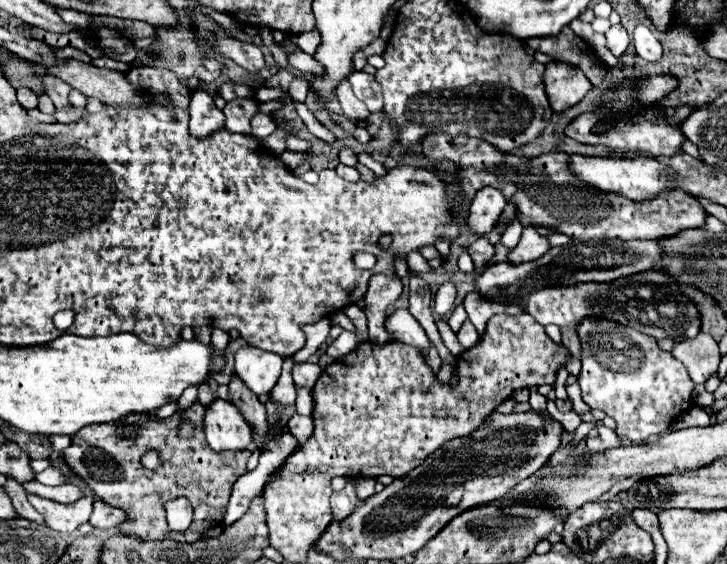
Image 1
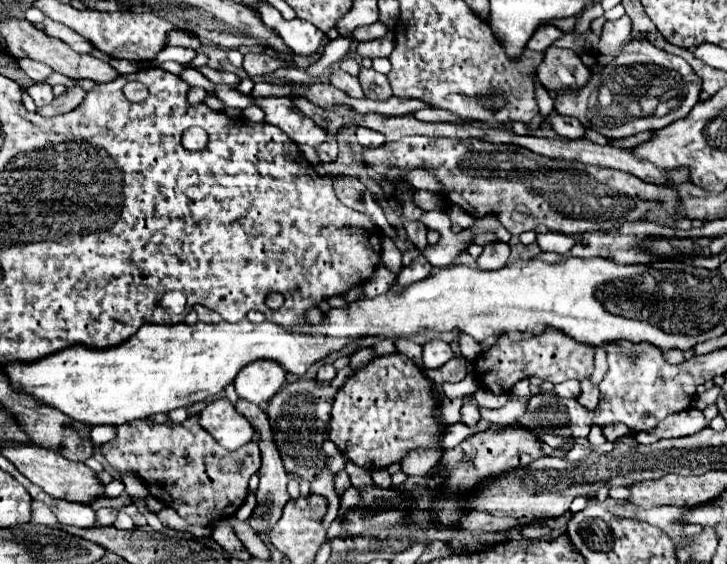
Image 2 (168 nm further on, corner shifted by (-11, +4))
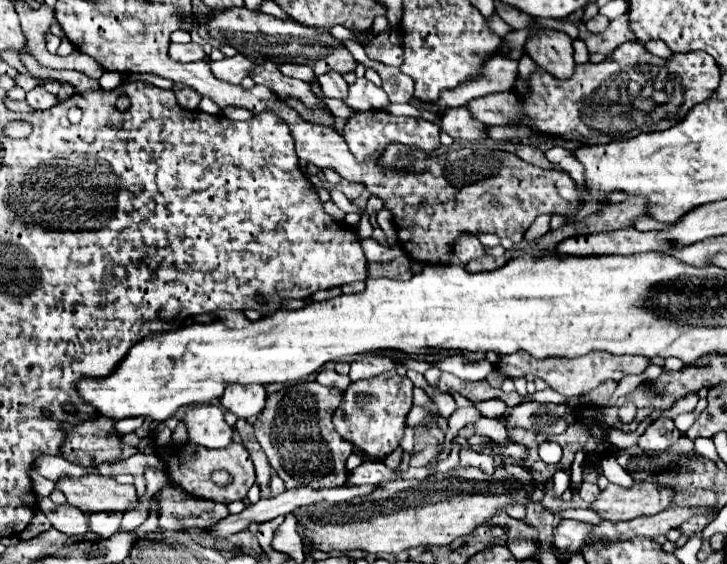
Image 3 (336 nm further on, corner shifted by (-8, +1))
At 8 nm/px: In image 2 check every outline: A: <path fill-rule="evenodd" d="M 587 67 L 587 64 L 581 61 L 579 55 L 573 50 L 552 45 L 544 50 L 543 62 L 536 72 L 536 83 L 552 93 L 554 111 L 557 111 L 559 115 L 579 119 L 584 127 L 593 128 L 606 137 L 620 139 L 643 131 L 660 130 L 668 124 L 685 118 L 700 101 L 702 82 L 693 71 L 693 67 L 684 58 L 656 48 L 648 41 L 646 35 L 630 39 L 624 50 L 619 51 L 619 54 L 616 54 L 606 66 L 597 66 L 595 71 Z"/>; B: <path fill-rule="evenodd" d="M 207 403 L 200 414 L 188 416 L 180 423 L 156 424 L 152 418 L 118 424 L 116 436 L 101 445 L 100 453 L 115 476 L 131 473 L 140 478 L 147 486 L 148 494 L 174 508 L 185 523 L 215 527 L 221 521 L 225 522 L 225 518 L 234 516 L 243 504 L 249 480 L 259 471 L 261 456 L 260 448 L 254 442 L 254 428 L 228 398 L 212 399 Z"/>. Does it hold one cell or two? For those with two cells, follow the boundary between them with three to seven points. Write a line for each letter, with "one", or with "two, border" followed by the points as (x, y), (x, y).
A: two, border (592, 71), (583, 87), (575, 90), (564, 89), (553, 96)
B: two, border (200, 414), (200, 425), (225, 448), (233, 450), (248, 441), (253, 441)

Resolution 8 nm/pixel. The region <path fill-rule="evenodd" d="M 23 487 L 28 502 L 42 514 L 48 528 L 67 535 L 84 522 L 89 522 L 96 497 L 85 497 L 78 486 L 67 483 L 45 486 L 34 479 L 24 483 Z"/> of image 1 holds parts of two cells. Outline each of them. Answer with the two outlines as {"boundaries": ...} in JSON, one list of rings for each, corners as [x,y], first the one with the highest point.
{"boundaries":[[[[34,479],[31,482],[24,483],[23,487],[27,493],[64,504],[71,504],[85,497],[82,490],[74,484],[65,483],[62,486],[52,487],[48,485],[45,486]]],[[[27,493],[27,499],[42,514],[48,528],[67,535],[84,522],[89,522],[96,497],[86,496],[71,504],[58,503],[30,493]]]]}

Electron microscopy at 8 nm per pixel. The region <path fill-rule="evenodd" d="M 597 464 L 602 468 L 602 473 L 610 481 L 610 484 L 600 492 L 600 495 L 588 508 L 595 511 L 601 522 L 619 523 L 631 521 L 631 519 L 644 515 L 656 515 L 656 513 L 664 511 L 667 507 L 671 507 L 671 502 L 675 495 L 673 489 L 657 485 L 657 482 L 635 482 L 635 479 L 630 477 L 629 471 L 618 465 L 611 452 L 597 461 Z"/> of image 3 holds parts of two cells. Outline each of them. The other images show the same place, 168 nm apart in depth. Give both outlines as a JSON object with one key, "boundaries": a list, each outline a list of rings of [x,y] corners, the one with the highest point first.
{"boundaries":[[[[611,452],[601,458],[601,460],[597,461],[597,464],[602,468],[604,477],[606,477],[610,483],[621,485],[625,488],[635,486],[635,479],[630,477],[628,470],[625,470],[623,467],[618,465]]],[[[635,482],[635,486],[629,488],[610,483],[588,508],[595,511],[601,522],[619,523],[644,515],[656,515],[656,513],[664,511],[667,507],[671,507],[674,495],[673,489],[657,485],[657,482]]]]}

